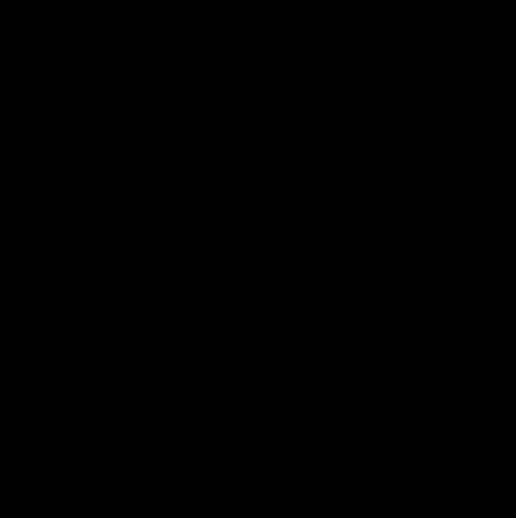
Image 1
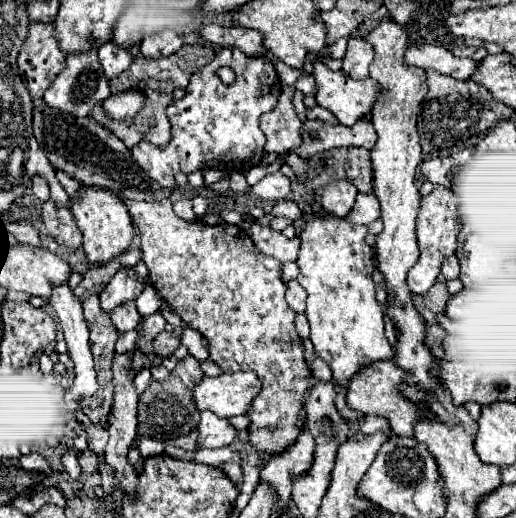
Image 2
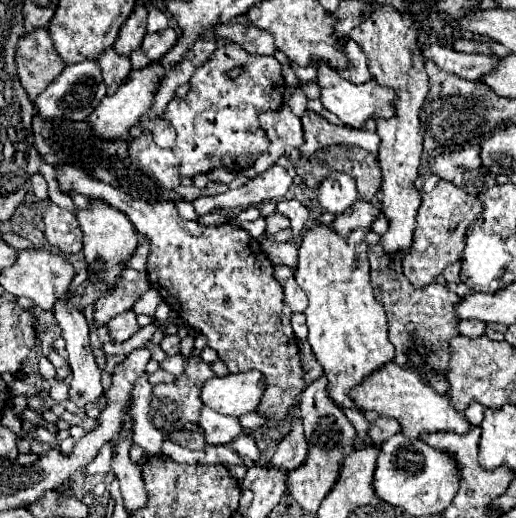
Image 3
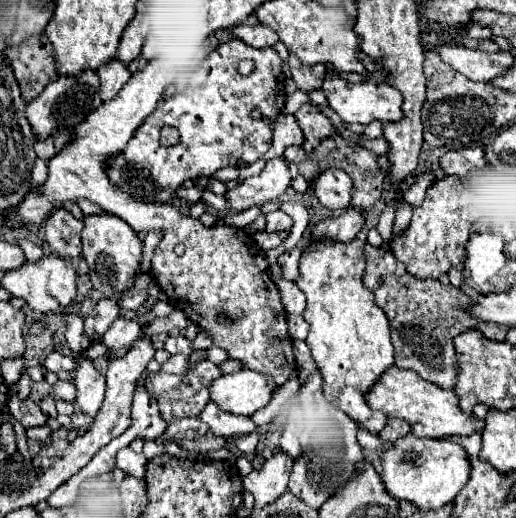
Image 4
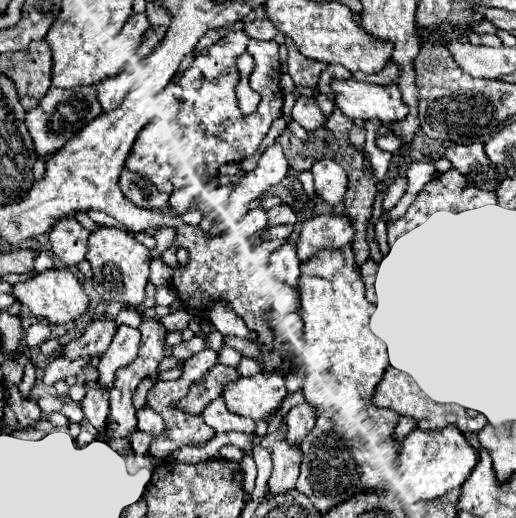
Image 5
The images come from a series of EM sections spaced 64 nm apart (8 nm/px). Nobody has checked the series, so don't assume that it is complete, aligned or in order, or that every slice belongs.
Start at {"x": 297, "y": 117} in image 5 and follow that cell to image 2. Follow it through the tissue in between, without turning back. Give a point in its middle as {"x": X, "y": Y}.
{"x": 318, "y": 136}

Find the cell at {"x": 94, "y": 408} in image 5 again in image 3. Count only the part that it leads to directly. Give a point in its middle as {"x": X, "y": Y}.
{"x": 86, "y": 387}

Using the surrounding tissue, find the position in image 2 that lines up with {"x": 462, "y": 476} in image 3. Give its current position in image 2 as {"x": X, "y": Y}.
{"x": 462, "y": 476}

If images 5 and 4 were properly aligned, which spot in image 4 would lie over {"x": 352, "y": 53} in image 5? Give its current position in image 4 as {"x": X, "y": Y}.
{"x": 355, "y": 57}

